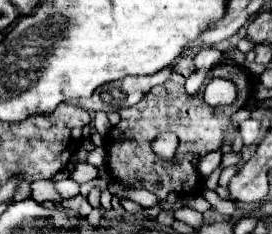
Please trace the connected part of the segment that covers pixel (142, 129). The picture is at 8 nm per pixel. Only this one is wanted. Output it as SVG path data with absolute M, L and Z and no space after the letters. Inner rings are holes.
M180 58L174 66L174 72L162 86L154 86L134 108L120 112L120 122L108 132L106 136L106 152L108 162L106 170L110 172L112 180L120 182L126 190L128 188L146 188L158 196L160 202L166 200L170 192L176 192L182 198L200 196L204 188L204 178L200 176L198 168L192 164L194 156L204 156L212 150L218 150L222 146L222 136L226 132L234 134L234 126L230 122L232 112L242 108L242 104L248 100L252 92L252 80L248 80L248 72L236 64L218 64L216 76L218 78L230 78L236 84L236 102L232 106L214 108L204 102L202 90L196 94L186 94L184 82L194 72L194 64L190 58ZM178 116L180 126L170 126L170 118ZM172 130L180 136L180 146L176 150L176 156L172 162L162 162L150 148L154 136L158 132Z

